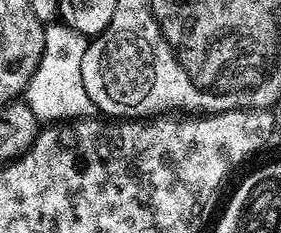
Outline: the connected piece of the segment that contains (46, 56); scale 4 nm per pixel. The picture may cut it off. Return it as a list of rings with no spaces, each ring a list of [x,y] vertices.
[[[48,23],[44,27],[44,50],[42,59],[30,79],[30,83],[24,88],[22,97],[28,106],[28,110],[40,123],[67,123],[77,119],[92,119],[97,116],[96,105],[86,95],[86,89],[82,87],[82,55],[86,51],[89,38],[83,33],[74,31],[69,25],[63,23]]]

